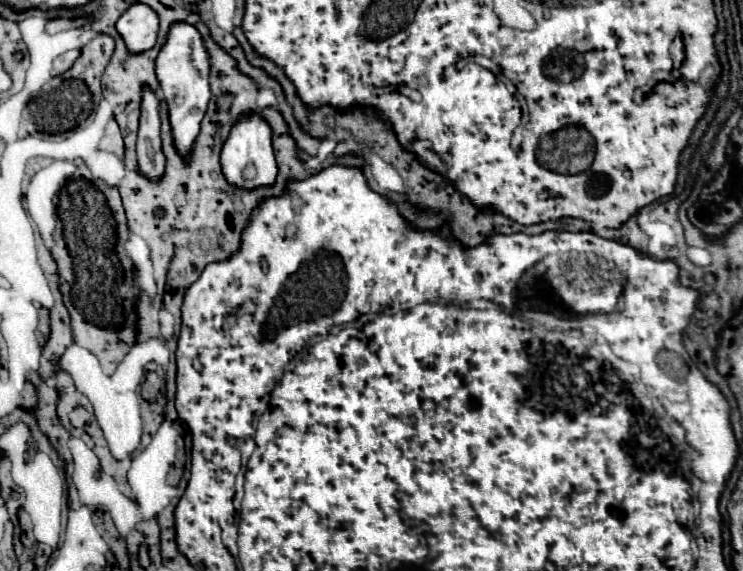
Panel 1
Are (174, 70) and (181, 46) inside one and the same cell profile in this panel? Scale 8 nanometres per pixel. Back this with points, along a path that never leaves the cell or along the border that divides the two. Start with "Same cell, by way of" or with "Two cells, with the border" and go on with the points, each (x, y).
Same cell, by way of (180, 58)

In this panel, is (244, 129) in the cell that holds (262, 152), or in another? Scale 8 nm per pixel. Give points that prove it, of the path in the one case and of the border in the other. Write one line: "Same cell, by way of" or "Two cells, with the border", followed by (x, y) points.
Same cell, by way of (252, 142)

